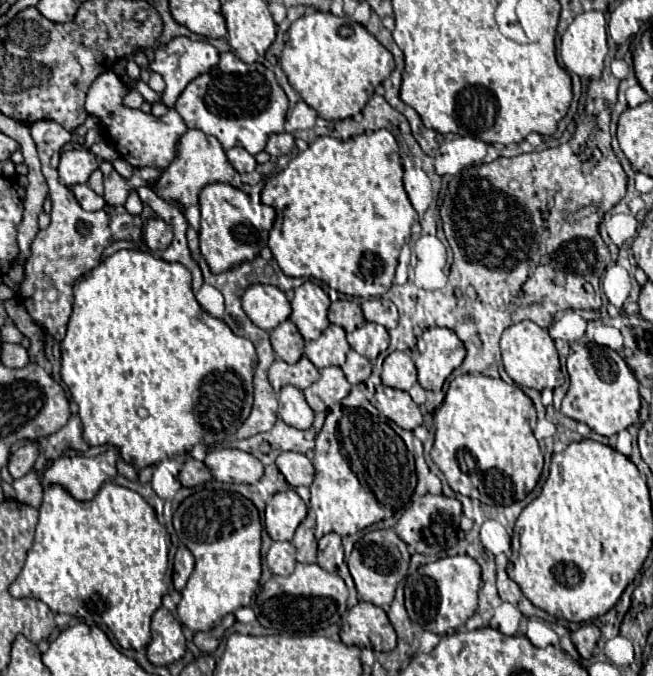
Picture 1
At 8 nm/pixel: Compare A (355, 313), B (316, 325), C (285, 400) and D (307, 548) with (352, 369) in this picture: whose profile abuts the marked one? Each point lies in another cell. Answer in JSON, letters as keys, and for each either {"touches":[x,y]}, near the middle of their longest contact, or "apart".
{"A":"apart","B":"apart","C":"apart","D":"apart"}

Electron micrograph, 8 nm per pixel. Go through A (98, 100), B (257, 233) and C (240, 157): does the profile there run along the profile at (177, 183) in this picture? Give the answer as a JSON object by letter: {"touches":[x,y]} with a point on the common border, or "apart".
{"A":{"touches":[177,148]},"B":{"touches":[209,184]},"C":{"touches":[231,163]}}

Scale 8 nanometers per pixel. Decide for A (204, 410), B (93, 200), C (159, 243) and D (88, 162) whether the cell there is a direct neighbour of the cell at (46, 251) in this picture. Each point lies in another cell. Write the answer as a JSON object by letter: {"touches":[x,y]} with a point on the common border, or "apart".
{"A":{"touches":[72,290]},"B":{"touches":[82,206]},"C":{"touches":[142,231]},"D":{"touches":[58,174]}}

